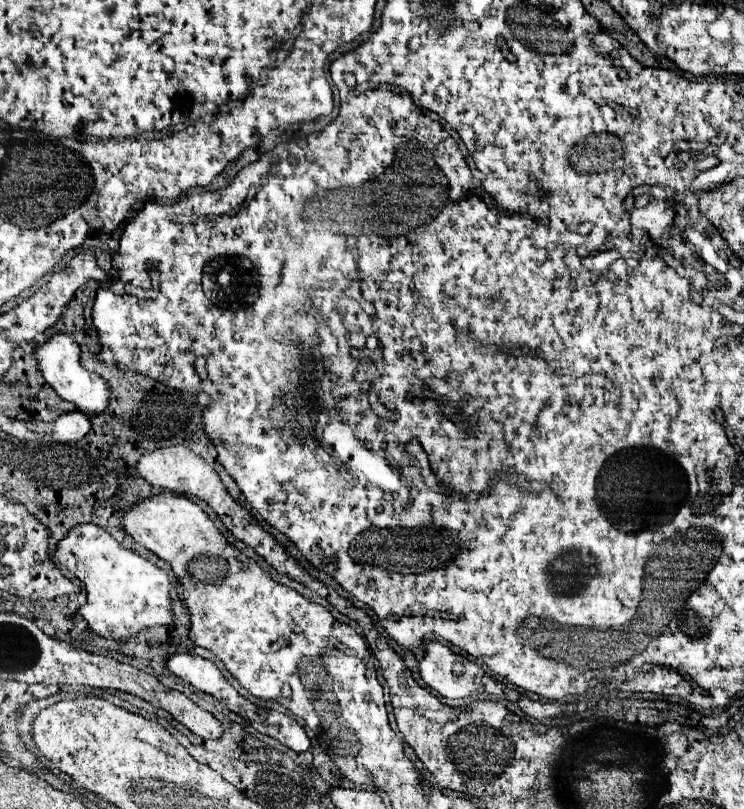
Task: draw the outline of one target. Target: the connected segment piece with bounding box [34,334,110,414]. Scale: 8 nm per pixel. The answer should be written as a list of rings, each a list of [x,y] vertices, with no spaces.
[[[54,334],[44,344],[36,346],[34,356],[38,360],[38,368],[42,376],[58,392],[60,398],[76,404],[76,408],[86,414],[98,414],[106,408],[110,398],[108,384],[96,372],[88,372],[86,368],[80,366],[80,346],[74,342],[70,334]]]

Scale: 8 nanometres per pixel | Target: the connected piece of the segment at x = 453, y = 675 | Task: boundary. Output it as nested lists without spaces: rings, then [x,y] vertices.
[[[430,642],[420,660],[422,680],[444,698],[468,698],[484,692],[486,672],[440,642]]]

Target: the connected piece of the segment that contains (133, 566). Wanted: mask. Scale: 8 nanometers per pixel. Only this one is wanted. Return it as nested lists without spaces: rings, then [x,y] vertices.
[[[78,524],[74,526],[58,544],[54,550],[54,558],[66,566],[74,576],[78,576],[82,580],[82,584],[86,586],[88,592],[88,602],[80,608],[80,614],[86,618],[90,630],[94,630],[100,636],[106,638],[130,638],[132,634],[144,630],[144,628],[154,628],[154,626],[162,626],[162,624],[172,624],[174,616],[172,616],[172,600],[168,594],[168,576],[166,572],[162,572],[160,568],[156,568],[152,562],[144,560],[142,556],[138,556],[132,550],[126,550],[124,546],[120,546],[106,530],[102,530],[96,524]]]

